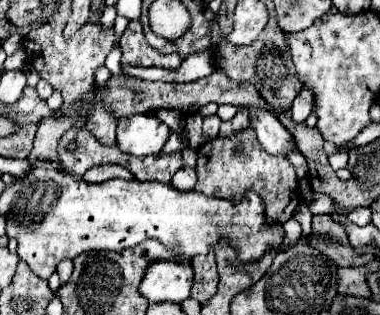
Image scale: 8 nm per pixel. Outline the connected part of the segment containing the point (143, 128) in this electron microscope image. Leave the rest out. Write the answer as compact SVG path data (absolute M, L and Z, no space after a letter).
M149 113L119 119L117 125L117 145L121 151L137 157L159 155L169 135L171 129Z

